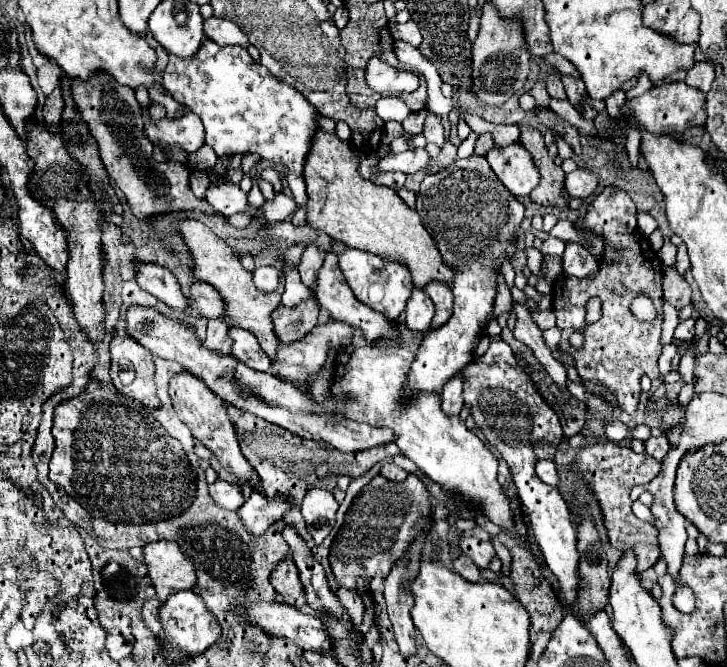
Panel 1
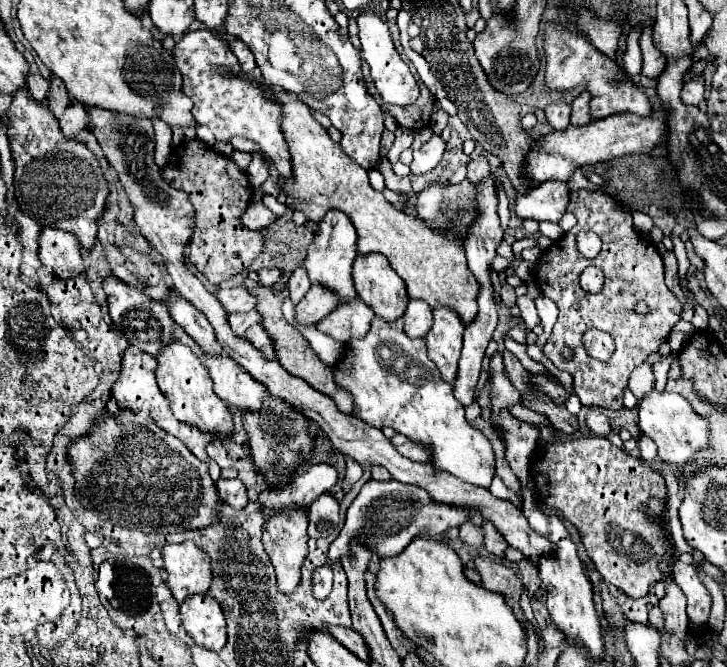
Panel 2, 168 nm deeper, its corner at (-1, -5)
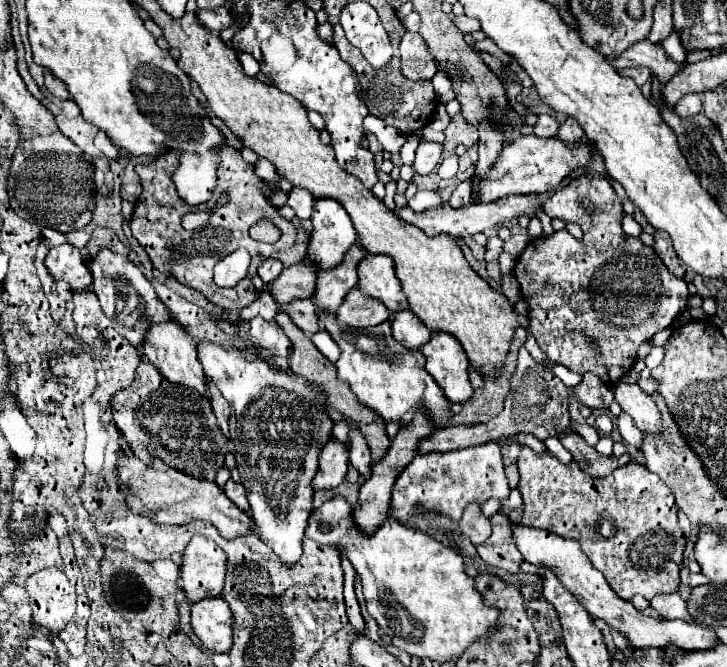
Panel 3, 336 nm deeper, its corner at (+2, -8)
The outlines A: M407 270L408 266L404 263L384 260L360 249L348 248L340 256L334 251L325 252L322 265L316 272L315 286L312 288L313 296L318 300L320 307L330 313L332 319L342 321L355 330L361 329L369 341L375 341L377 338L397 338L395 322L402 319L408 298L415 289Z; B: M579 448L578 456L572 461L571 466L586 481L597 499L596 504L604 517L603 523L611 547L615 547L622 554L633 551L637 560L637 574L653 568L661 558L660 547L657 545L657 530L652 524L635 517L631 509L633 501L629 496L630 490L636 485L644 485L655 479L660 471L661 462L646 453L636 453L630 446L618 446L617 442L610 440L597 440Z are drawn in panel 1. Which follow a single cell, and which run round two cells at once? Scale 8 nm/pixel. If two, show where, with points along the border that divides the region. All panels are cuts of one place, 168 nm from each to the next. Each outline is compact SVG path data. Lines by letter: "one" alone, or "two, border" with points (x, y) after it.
A: two, border (339, 256), (339, 269), (353, 294), (369, 308), (395, 321)
B: one

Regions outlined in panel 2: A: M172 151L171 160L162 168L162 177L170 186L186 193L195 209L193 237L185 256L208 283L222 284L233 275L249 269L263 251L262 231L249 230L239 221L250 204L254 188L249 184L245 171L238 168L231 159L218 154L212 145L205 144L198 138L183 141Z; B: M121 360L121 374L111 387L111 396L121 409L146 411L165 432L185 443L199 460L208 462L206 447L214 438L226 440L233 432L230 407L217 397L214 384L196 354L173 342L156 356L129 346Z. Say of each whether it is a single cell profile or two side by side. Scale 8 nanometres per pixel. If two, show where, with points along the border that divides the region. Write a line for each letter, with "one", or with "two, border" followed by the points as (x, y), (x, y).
A: one
B: two, border (156, 357), (156, 382), (172, 413), (181, 421), (186, 421), (215, 437)

